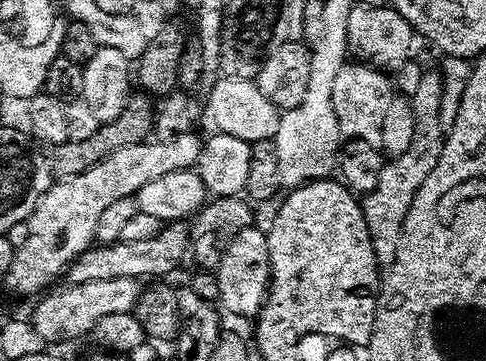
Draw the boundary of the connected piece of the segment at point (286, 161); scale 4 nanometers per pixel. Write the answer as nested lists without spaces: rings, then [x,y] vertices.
[[[315,77],[307,89],[305,101],[282,112],[278,133],[273,138],[273,155],[282,173],[303,173],[303,177],[299,177],[301,186],[310,181],[326,180],[334,172],[342,139],[333,112],[330,82],[321,82]]]

